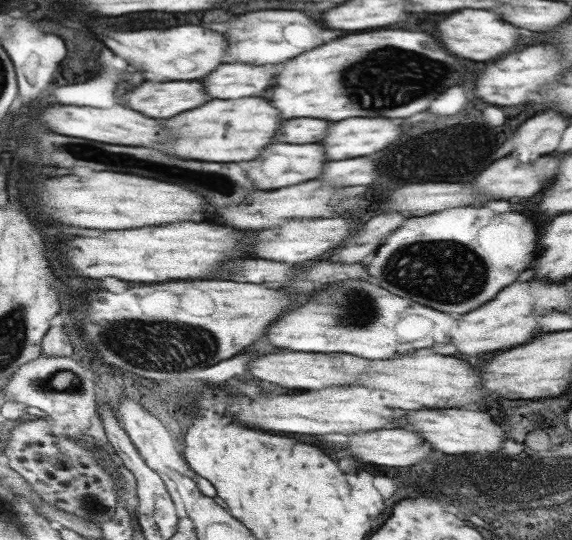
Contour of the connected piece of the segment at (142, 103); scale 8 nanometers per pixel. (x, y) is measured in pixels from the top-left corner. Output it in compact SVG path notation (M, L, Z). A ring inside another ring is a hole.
M144 82L128 92L124 104L154 118L172 118L178 112L204 104L208 96L198 82Z

